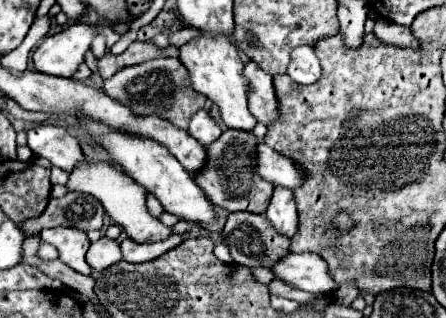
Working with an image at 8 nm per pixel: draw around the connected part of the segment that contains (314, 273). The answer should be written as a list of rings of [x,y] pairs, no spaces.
[[[288,254],[274,268],[276,278],[314,294],[334,294],[340,286],[330,276],[328,264],[318,254]]]

